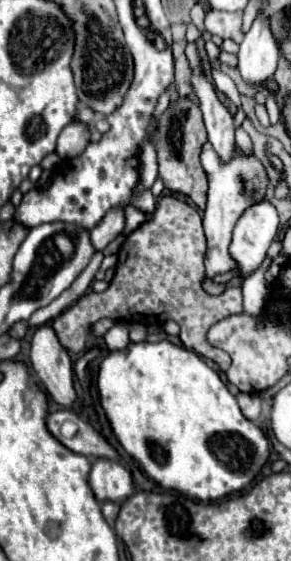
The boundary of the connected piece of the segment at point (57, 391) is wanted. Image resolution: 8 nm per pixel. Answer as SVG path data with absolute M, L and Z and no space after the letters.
M51 325L35 329L29 357L33 357L31 365L51 399L65 407L75 407L77 393L73 389L73 365Z

